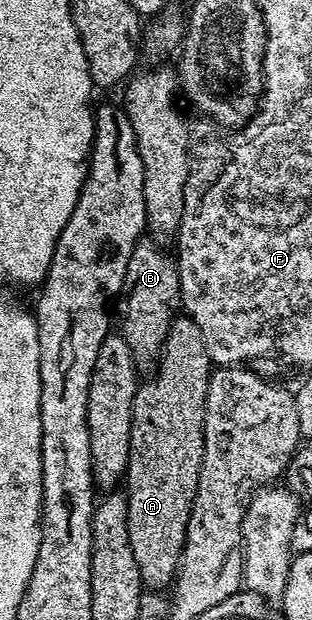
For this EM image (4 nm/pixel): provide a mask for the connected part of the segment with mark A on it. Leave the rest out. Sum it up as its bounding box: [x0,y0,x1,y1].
[126,317,214,589]

